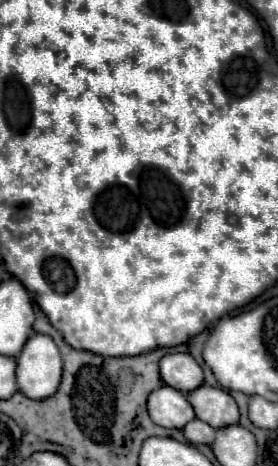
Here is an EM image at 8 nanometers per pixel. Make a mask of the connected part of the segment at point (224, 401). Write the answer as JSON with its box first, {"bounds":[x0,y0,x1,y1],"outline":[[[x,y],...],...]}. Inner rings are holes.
{"bounds":[188,385,240,429],"outline":[[[200,385],[192,393],[188,393],[188,401],[194,407],[196,417],[206,421],[214,429],[234,425],[240,419],[240,411],[234,397],[224,389]]]}

